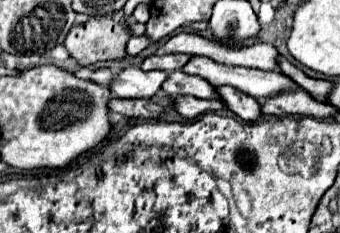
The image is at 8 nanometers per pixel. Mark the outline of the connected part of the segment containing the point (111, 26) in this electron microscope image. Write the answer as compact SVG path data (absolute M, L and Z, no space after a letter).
M92 17L84 25L70 29L64 47L78 65L86 67L100 61L124 59L128 39L126 23L114 23L112 17Z

